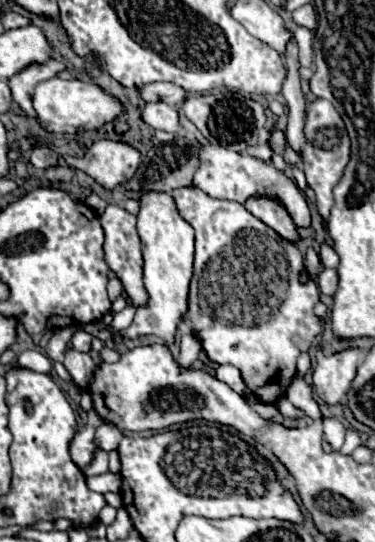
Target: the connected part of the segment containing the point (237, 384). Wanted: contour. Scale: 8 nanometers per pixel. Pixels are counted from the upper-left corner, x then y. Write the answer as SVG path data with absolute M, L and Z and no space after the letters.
M218 366L214 376L216 376L220 382L228 384L234 392L246 394L246 386L244 386L244 382L242 382L242 376L238 374L238 368L234 368L234 366Z

